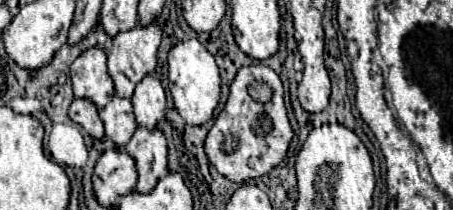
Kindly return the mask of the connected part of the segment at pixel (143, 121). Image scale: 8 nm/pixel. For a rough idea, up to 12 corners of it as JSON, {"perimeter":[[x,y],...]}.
{"perimeter":[[148,75],[132,97],[136,125],[156,129],[166,117],[160,81]]}

